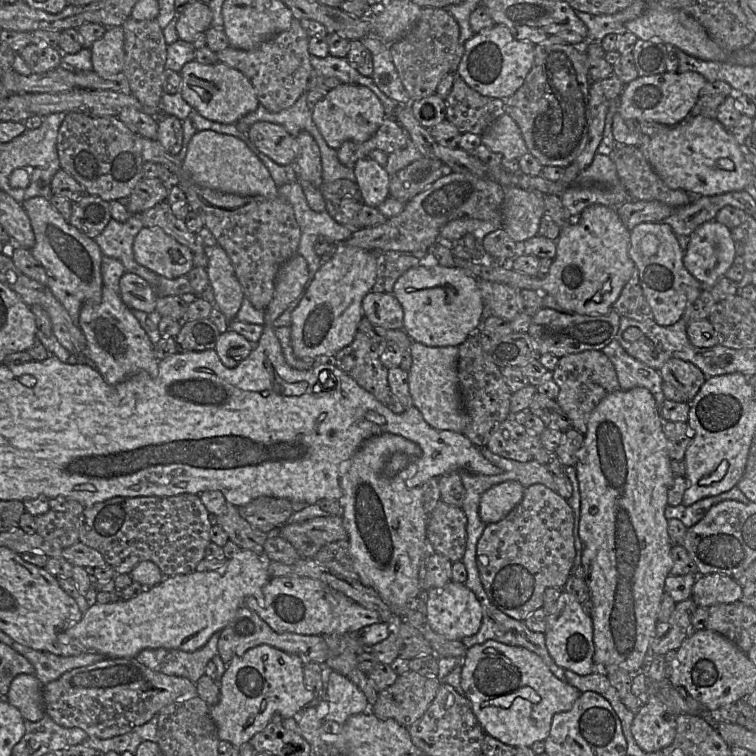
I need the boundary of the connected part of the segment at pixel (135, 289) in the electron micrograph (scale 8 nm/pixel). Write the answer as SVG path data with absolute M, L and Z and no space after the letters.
M127 272L119 282L121 300L131 309L146 313L156 311L158 296L151 285L142 277Z

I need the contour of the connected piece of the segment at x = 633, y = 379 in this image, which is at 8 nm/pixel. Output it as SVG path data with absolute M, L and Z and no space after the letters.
M617 339L611 341L602 349L615 367L621 390L644 387L653 395L661 415L661 408L665 401L662 390L663 379L658 370L630 356Z

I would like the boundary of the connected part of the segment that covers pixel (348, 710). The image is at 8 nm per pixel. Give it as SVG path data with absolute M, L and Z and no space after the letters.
M327 669L326 722L343 724L351 715L371 712L366 695L343 674Z

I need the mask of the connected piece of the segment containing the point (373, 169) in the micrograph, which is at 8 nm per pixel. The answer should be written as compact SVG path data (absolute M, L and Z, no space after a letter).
M370 157L359 159L353 169L362 202L378 208L389 197L391 175L384 166Z

